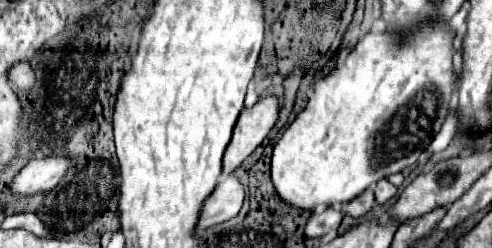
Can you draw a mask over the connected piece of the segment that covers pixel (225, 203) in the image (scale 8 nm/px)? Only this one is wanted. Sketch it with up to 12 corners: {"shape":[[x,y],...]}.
{"shape":[[229,176],[203,202],[197,230],[231,220],[243,186]]}

